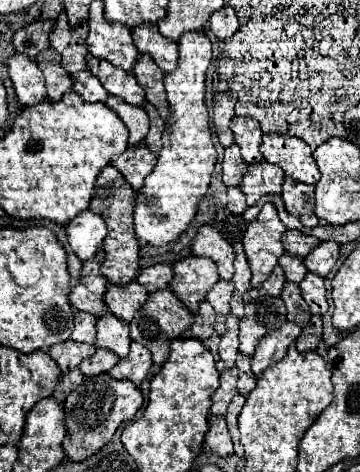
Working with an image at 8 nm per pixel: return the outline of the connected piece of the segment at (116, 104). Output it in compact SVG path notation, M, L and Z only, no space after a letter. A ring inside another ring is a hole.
M108 96L104 100L104 104L108 108L112 108L122 118L122 122L128 126L128 130L130 130L130 144L138 144L138 142L142 142L146 138L150 122L148 122L146 112L140 106L128 104L128 102L124 102L122 98L116 98L116 96Z

